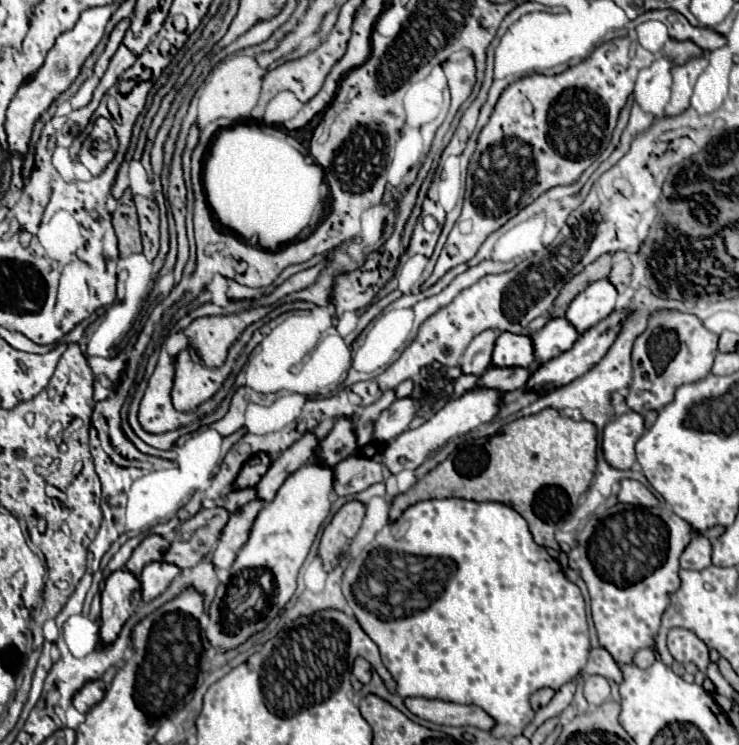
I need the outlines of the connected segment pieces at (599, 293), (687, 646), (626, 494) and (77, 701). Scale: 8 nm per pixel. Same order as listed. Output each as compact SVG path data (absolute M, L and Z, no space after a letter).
M608 280L592 282L572 300L566 310L566 320L582 334L614 312L616 296L616 288Z
M672 628L668 638L670 638L668 648L676 662L680 662L680 664L694 662L702 672L706 672L706 668L710 664L708 646L694 632L690 632L686 628Z
M622 480L620 482L618 500L624 504L638 504L638 506L658 506L658 498L638 480Z
M102 680L88 682L76 696L74 696L74 708L82 714L86 714L90 708L94 708L106 694L106 686Z

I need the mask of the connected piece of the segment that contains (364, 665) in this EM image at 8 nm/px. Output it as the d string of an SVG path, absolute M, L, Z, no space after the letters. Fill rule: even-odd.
M358 658L356 662L354 662L354 676L362 682L362 684L368 684L370 682L370 662L368 660L364 660L364 658Z

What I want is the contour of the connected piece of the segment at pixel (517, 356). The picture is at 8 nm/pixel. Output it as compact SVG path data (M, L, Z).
M502 332L496 338L492 364L498 368L528 368L534 360L534 348L530 348L530 336Z

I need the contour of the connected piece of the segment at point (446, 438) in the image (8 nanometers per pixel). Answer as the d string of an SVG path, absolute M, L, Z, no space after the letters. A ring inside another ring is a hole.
M472 388L468 390L464 396L448 402L444 408L440 408L426 424L422 424L416 430L406 430L402 432L398 438L394 438L390 444L384 446L382 454L380 454L380 462L392 472L398 474L402 470L416 470L426 458L430 458L432 454L436 454L442 446L446 446L452 438L462 436L482 424L488 424L494 420L494 416L500 410L500 398L502 392L498 390L490 390L490 388Z

